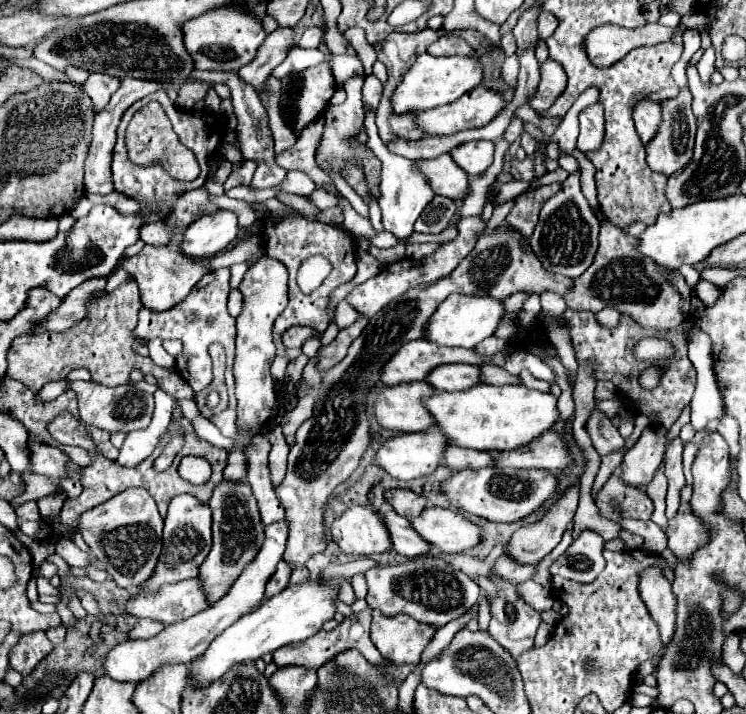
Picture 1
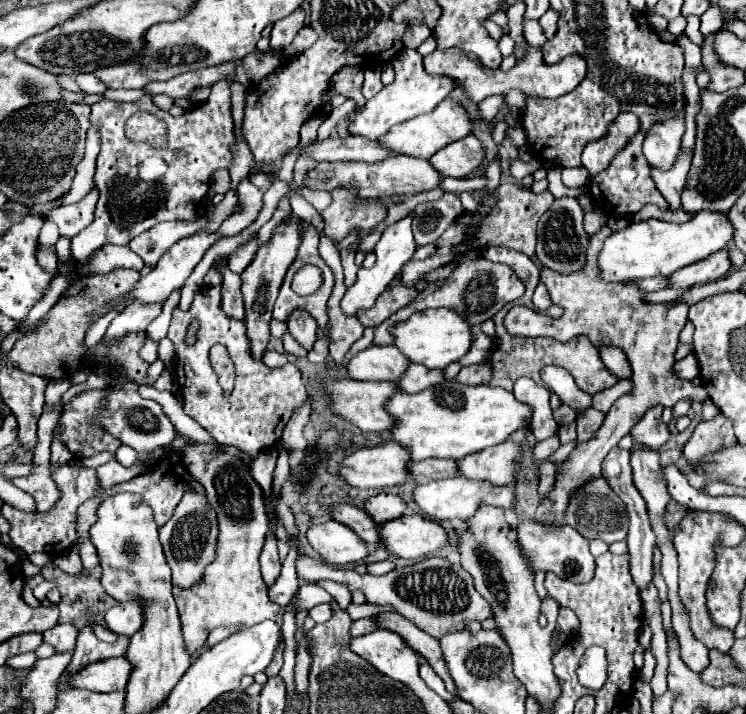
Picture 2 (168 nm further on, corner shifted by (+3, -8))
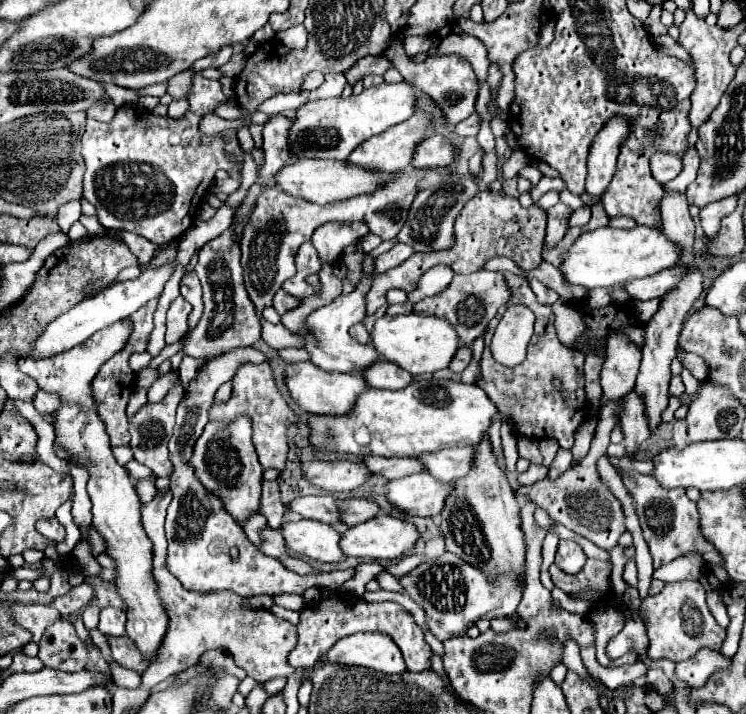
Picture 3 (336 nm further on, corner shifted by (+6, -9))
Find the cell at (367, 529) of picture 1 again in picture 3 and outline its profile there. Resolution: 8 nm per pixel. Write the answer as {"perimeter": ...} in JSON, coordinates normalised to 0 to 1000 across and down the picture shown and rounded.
{"perimeter":[[[425,728],[382,731],[379,754],[387,770],[428,787],[454,787],[462,782],[454,765],[457,748],[446,737]]]}

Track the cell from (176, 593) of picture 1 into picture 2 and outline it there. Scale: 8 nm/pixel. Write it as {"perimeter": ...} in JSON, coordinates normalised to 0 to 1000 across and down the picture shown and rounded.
{"perimeter":[[[182,842],[158,845],[142,856],[139,870],[142,870],[142,878],[155,889],[174,892],[177,887],[182,887],[182,881],[188,881],[188,873],[190,873],[188,847],[182,847]]]}

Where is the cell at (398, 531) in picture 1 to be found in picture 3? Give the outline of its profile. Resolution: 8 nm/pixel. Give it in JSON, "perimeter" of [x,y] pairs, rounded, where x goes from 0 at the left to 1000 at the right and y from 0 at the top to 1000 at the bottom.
{"perimeter":[[[436,692],[436,695],[409,695],[409,697],[398,697],[390,703],[390,717],[395,717],[395,723],[403,725],[414,725],[414,728],[428,728],[436,734],[449,737],[452,742],[462,742],[465,737],[454,728],[457,725],[457,714],[452,714],[452,703],[446,695]]]}

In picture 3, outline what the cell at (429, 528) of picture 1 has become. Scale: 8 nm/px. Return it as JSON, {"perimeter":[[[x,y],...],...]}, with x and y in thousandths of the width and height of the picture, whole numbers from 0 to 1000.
{"perimeter":[[[505,720],[505,725],[497,725],[487,734],[471,737],[457,748],[457,770],[462,779],[476,782],[492,782],[492,784],[529,784],[551,773],[551,768],[564,754],[559,737],[554,731],[543,731],[535,725],[527,725],[521,720]]]}

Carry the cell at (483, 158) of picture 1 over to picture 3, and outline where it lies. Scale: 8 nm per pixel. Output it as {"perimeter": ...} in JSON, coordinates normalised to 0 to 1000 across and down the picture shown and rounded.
{"perimeter":[[[591,188],[567,196],[554,216],[554,235],[599,235],[610,224],[610,204]]]}

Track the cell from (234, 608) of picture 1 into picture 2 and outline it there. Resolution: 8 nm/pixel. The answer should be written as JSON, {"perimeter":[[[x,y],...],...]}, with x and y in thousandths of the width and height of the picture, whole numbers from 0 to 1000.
{"perimeter":[[[150,920],[139,926],[129,926],[123,931],[110,934],[97,945],[86,945],[75,954],[78,968],[94,965],[115,965],[115,968],[166,968],[174,948],[174,929],[169,920]]]}

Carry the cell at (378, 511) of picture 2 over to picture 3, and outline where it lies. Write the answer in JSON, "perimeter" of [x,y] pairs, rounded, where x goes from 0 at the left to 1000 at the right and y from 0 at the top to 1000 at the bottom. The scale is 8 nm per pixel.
{"perimeter":[[[473,697],[473,700],[452,700],[452,709],[457,714],[457,728],[465,737],[492,731],[495,725],[503,725],[508,720],[508,709],[500,700],[492,697]]]}

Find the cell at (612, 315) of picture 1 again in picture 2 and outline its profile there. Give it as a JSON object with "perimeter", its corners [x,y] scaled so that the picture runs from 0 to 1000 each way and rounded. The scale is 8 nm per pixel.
{"perimeter":[[[807,486],[804,500],[807,500],[810,511],[815,514],[815,520],[818,520],[820,525],[826,525],[828,534],[845,531],[845,528],[847,528],[845,508],[842,508],[842,503],[836,500],[836,494],[831,494],[831,489],[815,489],[815,486]]]}

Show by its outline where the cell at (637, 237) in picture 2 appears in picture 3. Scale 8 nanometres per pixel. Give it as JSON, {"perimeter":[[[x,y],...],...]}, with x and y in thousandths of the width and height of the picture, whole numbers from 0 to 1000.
{"perimeter":[[[854,314],[846,322],[835,322],[835,319],[811,317],[795,325],[779,328],[773,333],[773,339],[755,359],[752,384],[760,395],[795,406],[803,401],[822,401],[832,395],[875,387],[891,375],[908,373],[910,364],[913,364],[913,345],[891,333],[891,328],[883,319]]]}

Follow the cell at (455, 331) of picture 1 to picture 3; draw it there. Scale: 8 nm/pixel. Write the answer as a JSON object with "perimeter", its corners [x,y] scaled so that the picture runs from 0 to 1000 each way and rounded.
{"perimeter":[[[564,440],[513,443],[500,457],[500,485],[516,504],[535,510],[551,524],[567,524],[599,515],[607,496],[615,487],[615,473],[613,465],[605,462],[605,457],[599,457],[594,445],[564,443]]]}

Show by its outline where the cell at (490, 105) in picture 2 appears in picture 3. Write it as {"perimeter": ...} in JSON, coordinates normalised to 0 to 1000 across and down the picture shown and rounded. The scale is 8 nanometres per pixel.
{"perimeter":[[[631,160],[629,165],[623,165],[621,171],[615,171],[615,174],[610,176],[610,185],[613,185],[615,190],[639,190],[642,174],[645,174],[642,160]]]}

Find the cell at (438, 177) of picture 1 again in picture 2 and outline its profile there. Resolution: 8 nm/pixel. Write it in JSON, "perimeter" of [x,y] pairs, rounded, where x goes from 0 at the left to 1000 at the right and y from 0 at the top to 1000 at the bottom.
{"perimeter":[[[517,220],[515,225],[504,228],[488,228],[488,225],[429,225],[424,228],[421,237],[410,242],[410,262],[418,268],[448,268],[453,262],[469,265],[477,276],[520,276],[528,270],[544,270],[555,273],[563,268],[576,268],[590,259],[590,242],[579,237],[579,231],[568,223],[555,223],[555,220]]]}

